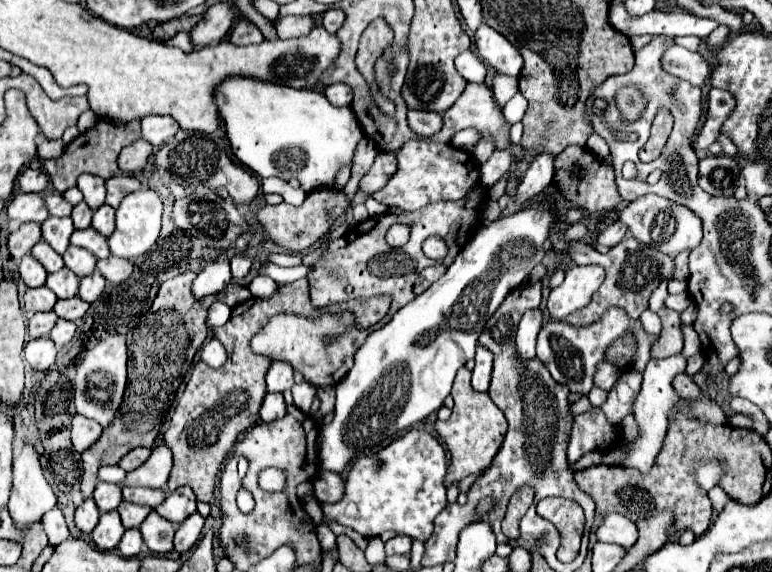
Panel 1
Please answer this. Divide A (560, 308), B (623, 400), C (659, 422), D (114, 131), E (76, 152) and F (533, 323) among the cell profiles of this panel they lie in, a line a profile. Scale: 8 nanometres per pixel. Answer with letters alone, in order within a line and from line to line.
A
B
C
D E
F

